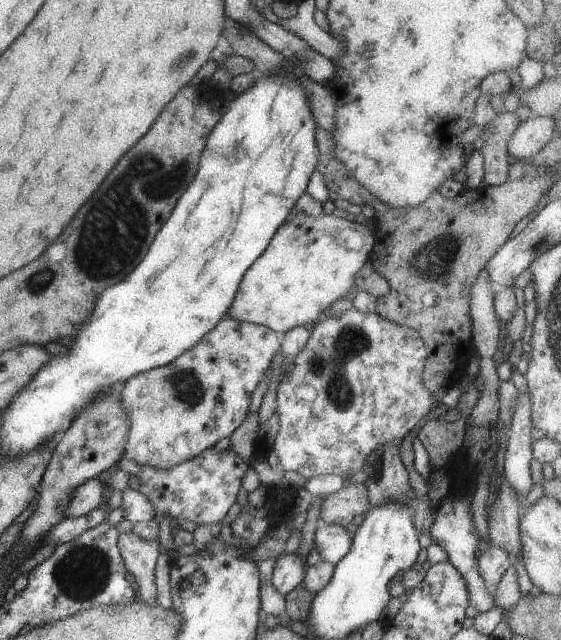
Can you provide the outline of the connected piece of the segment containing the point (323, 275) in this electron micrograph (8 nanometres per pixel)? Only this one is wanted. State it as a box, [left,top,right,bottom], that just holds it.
[225,210,374,335]

